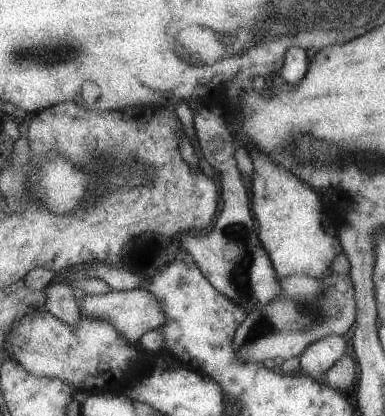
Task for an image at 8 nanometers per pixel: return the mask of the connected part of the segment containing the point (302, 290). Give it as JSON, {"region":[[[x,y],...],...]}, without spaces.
{"region":[[[331,273],[323,280],[311,278],[309,275],[294,274],[285,277],[281,282],[284,290],[282,296],[270,302],[269,305],[253,309],[237,329],[233,344],[237,350],[236,353],[243,361],[262,363],[267,358],[277,361],[287,360],[292,356],[299,358],[310,344],[318,341],[321,337],[325,338],[328,334],[343,336],[356,319],[354,288],[348,274]]]}

